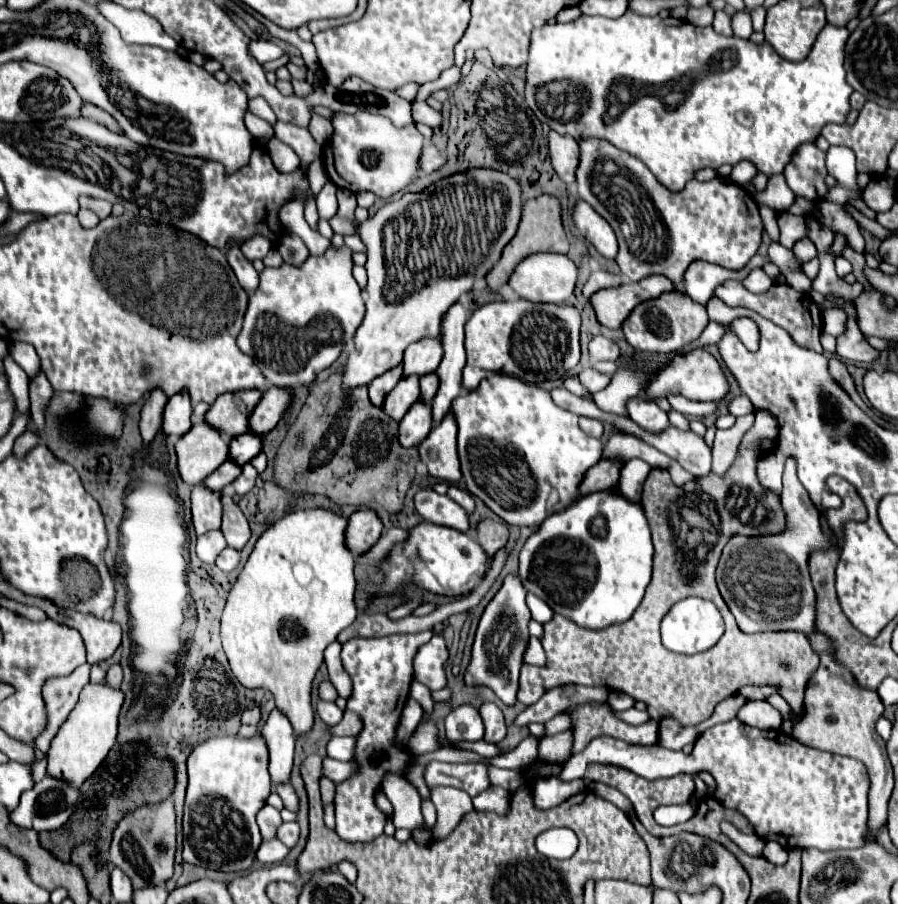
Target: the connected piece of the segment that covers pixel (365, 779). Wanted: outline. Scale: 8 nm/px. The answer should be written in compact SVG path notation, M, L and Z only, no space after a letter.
M421 631L421 633L411 633L411 635L399 635L397 633L397 635L381 637L381 639L351 639L341 649L343 667L345 667L345 671L353 683L351 697L347 699L347 711L353 711L363 721L363 729L355 737L355 751L353 751L353 759L351 759L351 763L355 765L355 773L351 777L347 777L345 781L335 785L337 787L335 789L335 801L333 801L335 803L335 817L337 817L337 829L335 831L343 841L371 843L385 829L387 815L377 807L375 797L383 789L383 777L385 775L393 773L399 777L407 777L407 771L413 763L413 757L397 741L397 727L399 727L401 713L403 713L405 701L409 697L409 687L413 681L413 659L415 659L419 647L425 645L431 637L433 637L433 631Z

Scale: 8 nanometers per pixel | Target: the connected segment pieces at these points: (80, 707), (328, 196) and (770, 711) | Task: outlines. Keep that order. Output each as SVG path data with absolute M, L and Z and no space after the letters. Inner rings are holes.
M87 683L75 709L69 713L67 721L59 727L47 751L47 775L69 783L71 787L81 787L81 783L91 777L91 773L107 757L109 749L117 737L117 715L123 705L123 693L107 687L105 683Z
M329 181L329 183L319 191L319 195L316 196L315 201L320 218L329 220L337 213L337 189L338 187Z
M747 701L739 709L737 719L757 729L779 729L783 723L781 711L771 707L767 701Z

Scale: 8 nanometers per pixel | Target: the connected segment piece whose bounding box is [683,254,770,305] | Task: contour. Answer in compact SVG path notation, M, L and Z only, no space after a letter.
M756 254L753 259L743 267L743 269L727 269L715 263L707 263L707 261L693 261L685 275L683 275L683 289L685 293L693 299L705 305L705 301L709 301L711 293L725 281L729 279L739 279L743 281L753 269L763 267L767 262L770 262L767 256Z

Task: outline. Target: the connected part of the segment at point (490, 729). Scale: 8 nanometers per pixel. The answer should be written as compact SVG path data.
M483 703L479 713L485 725L483 741L499 743L505 737L505 721L503 721L503 713L499 711L499 707L495 703Z

